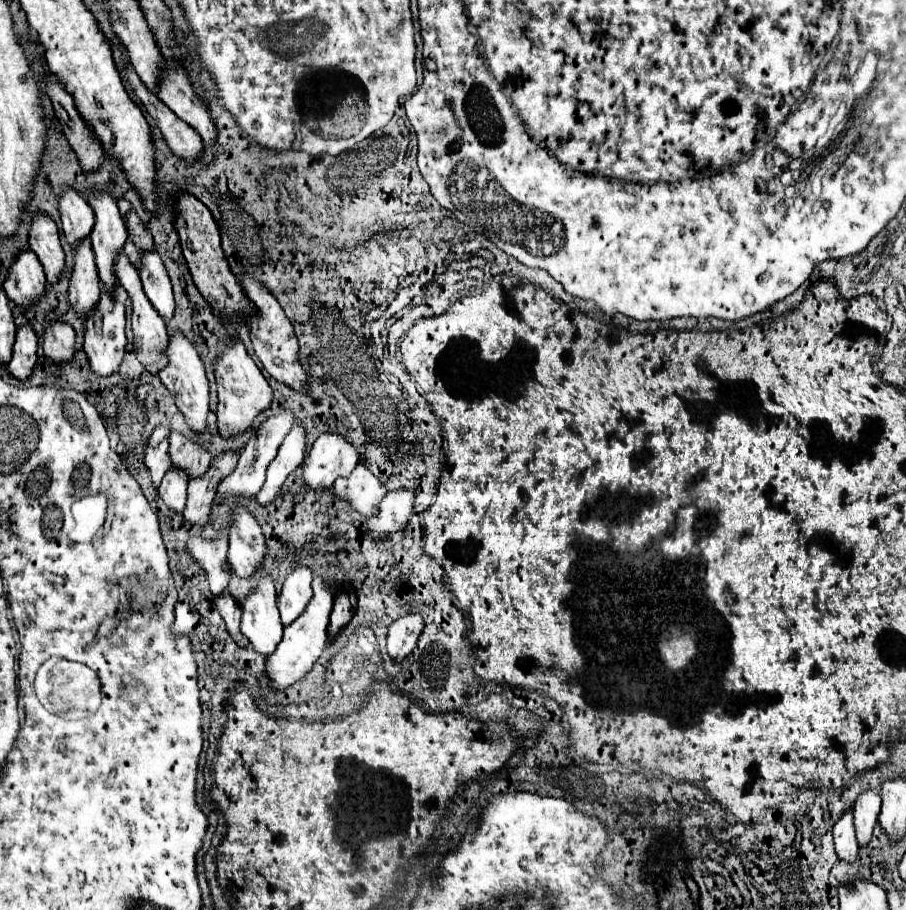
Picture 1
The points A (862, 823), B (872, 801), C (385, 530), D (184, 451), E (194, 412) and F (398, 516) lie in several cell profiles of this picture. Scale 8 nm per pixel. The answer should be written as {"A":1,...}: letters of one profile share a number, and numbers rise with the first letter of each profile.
{"A":1,"B":1,"C":2,"D":3,"E":4,"F":2}

